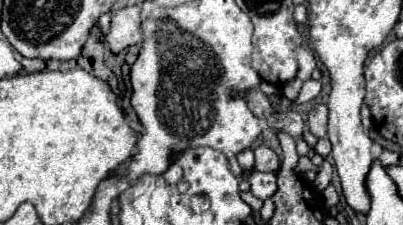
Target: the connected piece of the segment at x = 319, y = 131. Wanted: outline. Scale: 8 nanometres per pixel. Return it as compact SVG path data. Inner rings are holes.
M315 105L311 111L309 111L309 131L315 135L315 137L325 137L327 133L327 105Z

